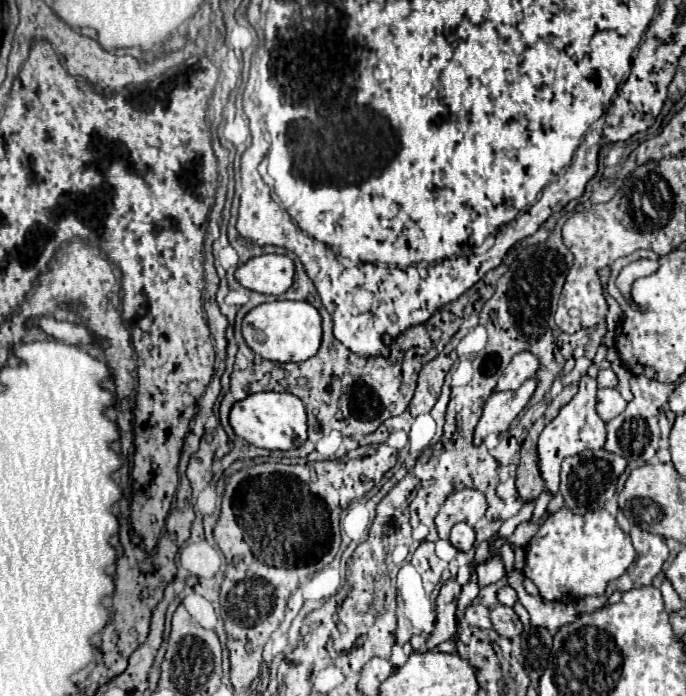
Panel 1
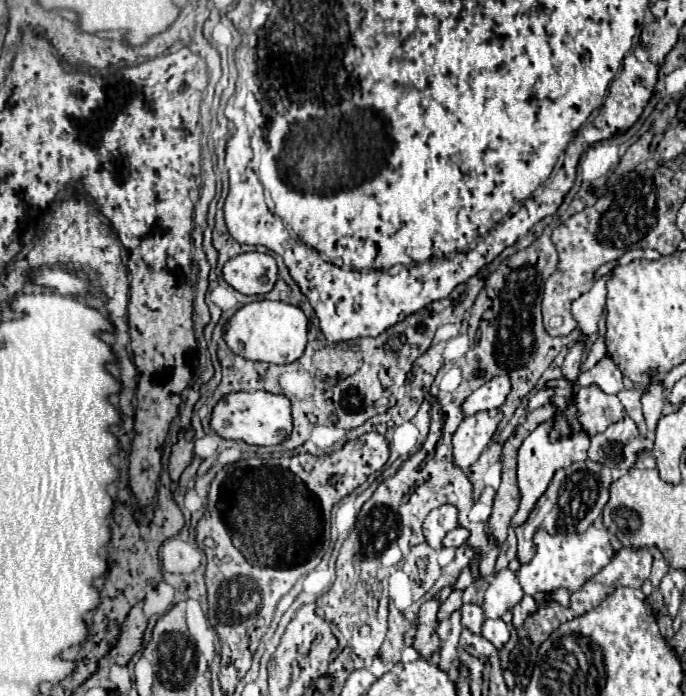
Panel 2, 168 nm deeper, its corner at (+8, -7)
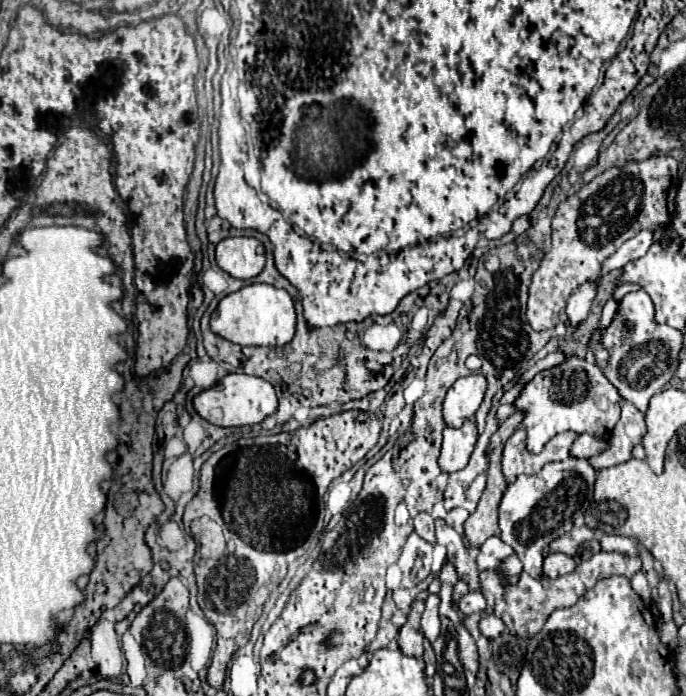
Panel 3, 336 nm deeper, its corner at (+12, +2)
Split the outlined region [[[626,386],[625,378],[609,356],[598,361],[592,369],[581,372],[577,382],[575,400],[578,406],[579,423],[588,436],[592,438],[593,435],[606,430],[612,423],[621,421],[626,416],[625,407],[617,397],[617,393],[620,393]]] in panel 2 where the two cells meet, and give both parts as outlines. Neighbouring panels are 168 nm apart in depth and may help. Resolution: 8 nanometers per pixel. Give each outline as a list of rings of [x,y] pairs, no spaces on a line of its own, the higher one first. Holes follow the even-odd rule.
[[[605,356],[598,361],[592,369],[581,372],[577,382],[577,388],[597,385],[606,394],[614,395],[620,393],[627,386],[625,378],[621,375],[612,358]]]
[[[597,385],[577,388],[575,400],[579,423],[591,438],[626,416],[617,394],[606,394]]]

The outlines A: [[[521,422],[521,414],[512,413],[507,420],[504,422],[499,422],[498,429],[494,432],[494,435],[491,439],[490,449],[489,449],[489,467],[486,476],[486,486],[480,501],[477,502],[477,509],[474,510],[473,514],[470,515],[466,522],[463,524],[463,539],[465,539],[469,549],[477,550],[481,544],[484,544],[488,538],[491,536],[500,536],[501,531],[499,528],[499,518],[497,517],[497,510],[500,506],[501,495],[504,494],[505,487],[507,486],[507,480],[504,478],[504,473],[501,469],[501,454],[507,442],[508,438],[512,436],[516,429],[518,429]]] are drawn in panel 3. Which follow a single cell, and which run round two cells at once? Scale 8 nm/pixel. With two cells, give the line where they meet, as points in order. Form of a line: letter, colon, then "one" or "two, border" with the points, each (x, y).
A: one

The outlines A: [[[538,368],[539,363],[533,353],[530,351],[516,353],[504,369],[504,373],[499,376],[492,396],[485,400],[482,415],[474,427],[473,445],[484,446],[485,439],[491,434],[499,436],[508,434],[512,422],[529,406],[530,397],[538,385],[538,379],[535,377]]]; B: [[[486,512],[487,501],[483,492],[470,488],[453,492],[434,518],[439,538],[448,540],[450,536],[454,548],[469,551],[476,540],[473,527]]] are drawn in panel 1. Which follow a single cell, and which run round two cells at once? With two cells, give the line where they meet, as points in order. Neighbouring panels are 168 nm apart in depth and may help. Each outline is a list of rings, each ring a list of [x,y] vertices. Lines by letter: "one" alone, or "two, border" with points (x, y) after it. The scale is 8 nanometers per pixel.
A: two, border (535, 377), (526, 379), (516, 389), (495, 391), (493, 393)
B: two, border (472, 527), (464, 521), (459, 521), (450, 529), (450, 535)

